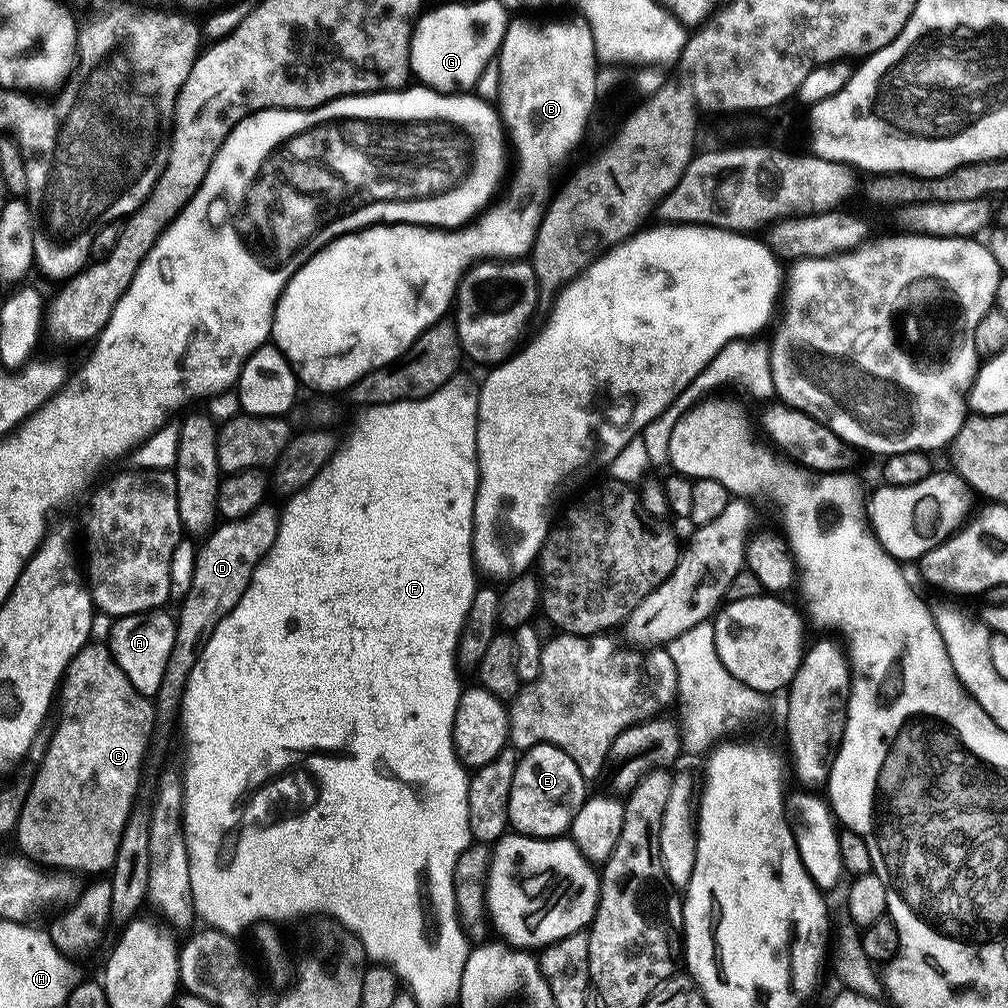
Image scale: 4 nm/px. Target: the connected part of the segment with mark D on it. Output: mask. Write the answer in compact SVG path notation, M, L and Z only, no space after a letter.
M266 502L244 518L223 521L216 530L214 528L206 536L209 537L205 544L199 545L192 588L188 591L188 595L183 597L180 614L178 612L176 616L174 649L171 651L170 661L167 662L162 685L154 697L156 718L159 723L164 724L168 716L172 715L177 693L182 691L181 681L187 680L185 672L192 671L193 666L196 665L203 641L207 639L214 625L241 600L253 570L274 544L280 525L280 512L278 508L275 509L270 505L271 503Z

